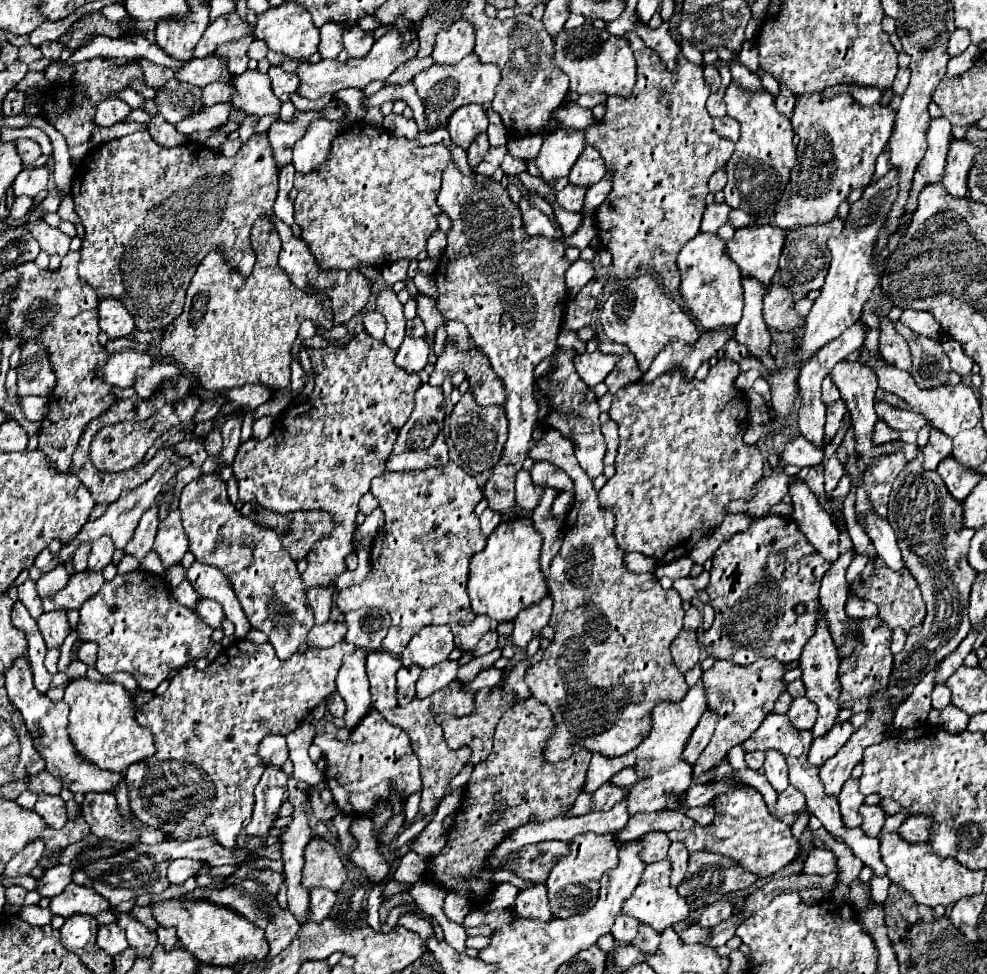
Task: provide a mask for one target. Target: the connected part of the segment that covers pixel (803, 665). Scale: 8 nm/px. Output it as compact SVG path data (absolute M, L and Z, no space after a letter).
M818 604L816 608L818 612L818 618L816 618L816 632L814 636L808 640L808 644L804 646L800 658L798 658L798 668L802 670L802 682L806 686L806 698L810 698L816 706L818 706L818 718L816 718L816 724L812 728L812 734L814 736L822 736L824 732L828 732L828 728L832 728L834 724L834 718L840 710L838 706L838 694L840 694L840 688L838 688L838 650L836 650L836 644L832 640L832 634L826 626L826 612L824 612L824 606Z

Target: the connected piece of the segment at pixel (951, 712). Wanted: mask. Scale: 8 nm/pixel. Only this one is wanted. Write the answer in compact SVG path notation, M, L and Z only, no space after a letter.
M950 704L940 712L940 726L948 732L962 732L968 726L968 716Z

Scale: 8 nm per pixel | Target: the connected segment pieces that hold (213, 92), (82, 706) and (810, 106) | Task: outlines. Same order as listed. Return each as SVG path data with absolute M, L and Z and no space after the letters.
M212 82L208 86L204 86L204 106L214 106L218 102L230 102L232 94L234 94L234 86L230 82Z
M88 678L70 680L64 692L66 702L70 704L68 718L68 736L74 744L80 758L86 762L110 770L126 772L128 766L144 762L154 754L154 740L148 728L142 728L134 720L134 708L130 704L130 694L120 684L110 682L92 682Z
M818 94L800 96L790 118L794 134L800 138L796 146L798 162L788 186L792 188L792 192L788 192L788 204L776 212L774 226L792 230L796 226L830 222L852 190L872 182L874 164L884 152L894 116L896 112L890 106L862 106L850 94L840 94L826 102L822 102Z

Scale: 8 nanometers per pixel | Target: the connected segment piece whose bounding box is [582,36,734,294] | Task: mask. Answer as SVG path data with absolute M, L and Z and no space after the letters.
M630 36L628 42L638 62L638 80L632 98L608 98L602 120L582 130L586 144L594 146L604 156L606 172L612 172L612 188L606 200L594 210L594 222L600 246L612 254L614 280L622 282L634 280L644 274L658 274L664 290L668 294L674 294L680 284L676 256L680 248L698 234L702 212L706 208L708 178L716 170L726 166L734 152L734 144L730 140L724 140L722 136L716 136L712 128L712 118L704 106L710 88L704 82L700 66L680 56L680 68L676 68L676 72L668 72L660 56L638 36Z

